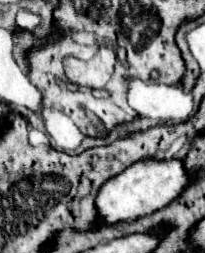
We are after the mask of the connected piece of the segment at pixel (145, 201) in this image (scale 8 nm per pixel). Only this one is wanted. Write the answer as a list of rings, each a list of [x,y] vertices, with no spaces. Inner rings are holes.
[[[140,160],[100,186],[94,200],[98,216],[92,228],[98,230],[102,226],[116,226],[120,222],[134,222],[142,216],[148,216],[170,204],[186,188],[186,182],[186,172],[178,160]]]

